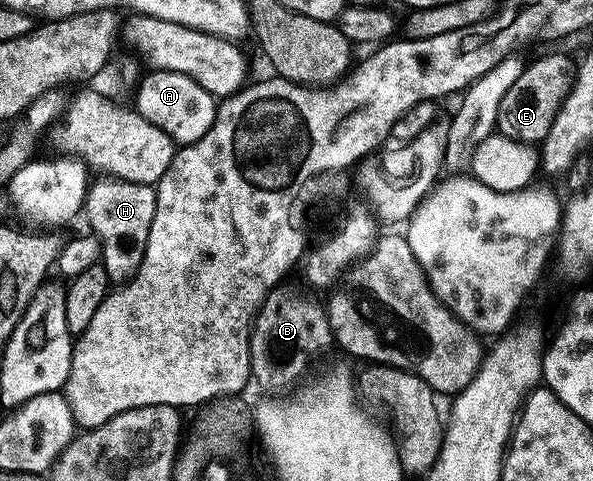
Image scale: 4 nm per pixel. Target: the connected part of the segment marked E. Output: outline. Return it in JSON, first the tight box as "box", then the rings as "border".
{"box":[496,54,575,144],"border":[[[545,54],[526,65],[514,82],[508,83],[506,95],[499,104],[496,133],[511,140],[530,144],[544,142],[555,116],[561,110],[569,89],[573,87],[575,62],[565,54]]]}

